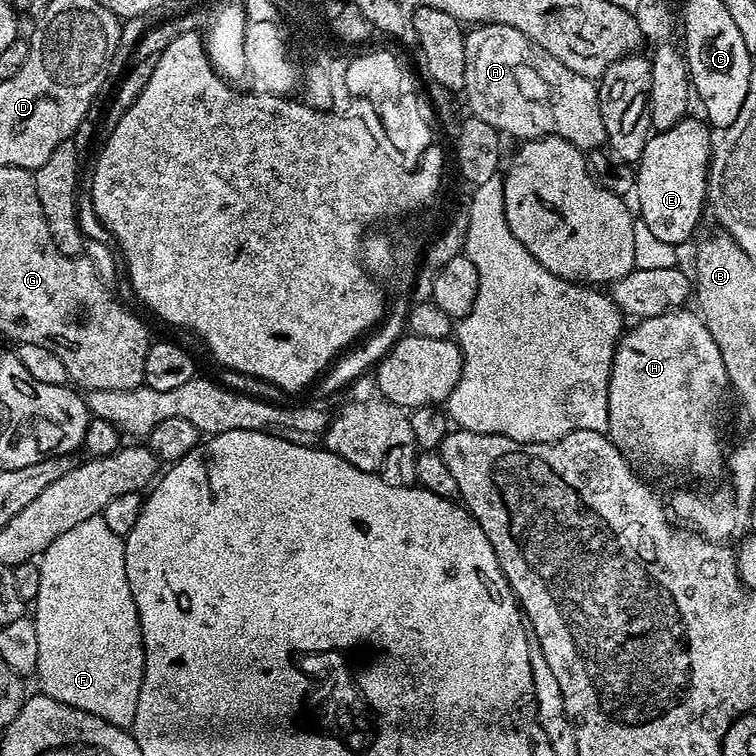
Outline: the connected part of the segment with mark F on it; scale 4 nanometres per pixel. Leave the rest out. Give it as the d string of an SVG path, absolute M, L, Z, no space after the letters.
M103 515L88 518L60 535L41 553L39 562L39 586L38 594L34 601L34 619L38 630L38 666L35 675L40 676L40 684L43 695L54 698L71 708L82 710L86 714L94 714L105 720L107 724L113 724L115 728L131 729L134 722L134 714L138 706L138 694L142 690L142 678L144 677L144 647L142 646L142 634L140 633L140 619L137 614L137 604L134 602L133 592L130 590L129 579L126 578L125 548L123 537L114 534L110 526L106 525Z

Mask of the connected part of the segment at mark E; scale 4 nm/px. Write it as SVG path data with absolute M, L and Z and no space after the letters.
M685 118L666 132L649 136L646 150L642 150L642 158L635 169L634 199L640 203L639 219L650 226L661 242L677 246L683 246L695 234L710 196L708 167L714 152L708 147L712 144L713 133L703 119L692 119Z

